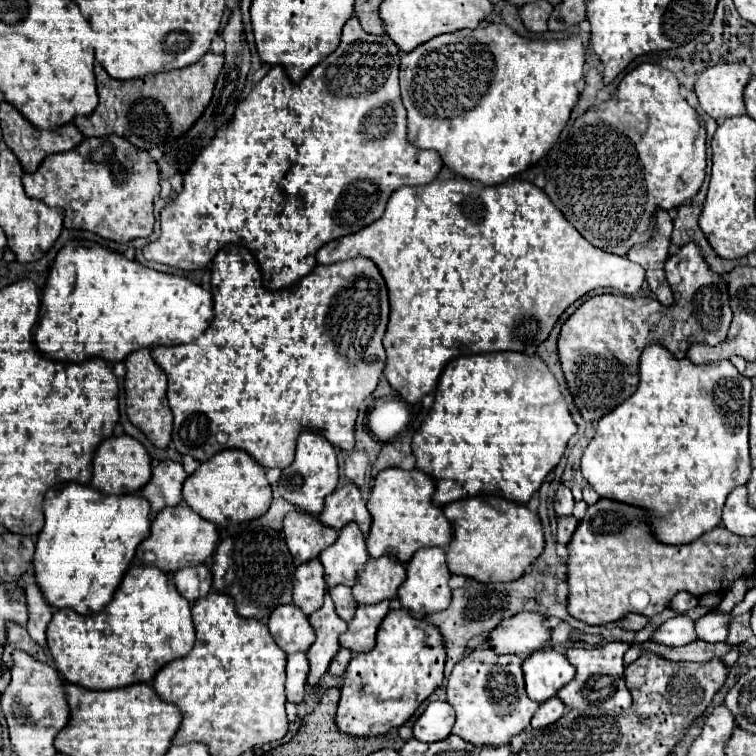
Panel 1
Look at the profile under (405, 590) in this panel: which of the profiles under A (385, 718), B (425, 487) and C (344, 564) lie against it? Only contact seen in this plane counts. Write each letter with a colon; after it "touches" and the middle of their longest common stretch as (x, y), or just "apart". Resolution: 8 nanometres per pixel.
A: touches (411, 612)
B: touches (424, 547)
C: apart

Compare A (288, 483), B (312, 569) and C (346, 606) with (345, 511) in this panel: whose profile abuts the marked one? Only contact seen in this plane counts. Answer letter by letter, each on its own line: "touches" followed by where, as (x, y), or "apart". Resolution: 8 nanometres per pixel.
A: touches (324, 500)
B: apart
C: apart

